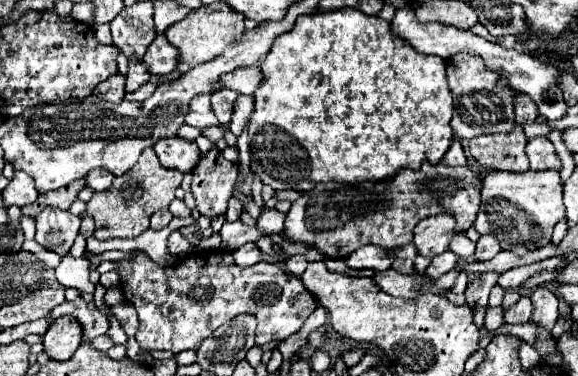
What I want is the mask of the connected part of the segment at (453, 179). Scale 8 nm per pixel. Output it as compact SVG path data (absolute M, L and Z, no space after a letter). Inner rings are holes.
M423 162L421 170L401 170L393 180L363 184L315 184L311 192L299 196L287 218L285 236L289 242L303 242L327 258L347 258L365 244L383 250L405 246L413 240L413 228L427 216L451 212L457 220L457 234L465 234L479 210L481 178L469 166L431 166ZM475 178L475 186L473 186Z

